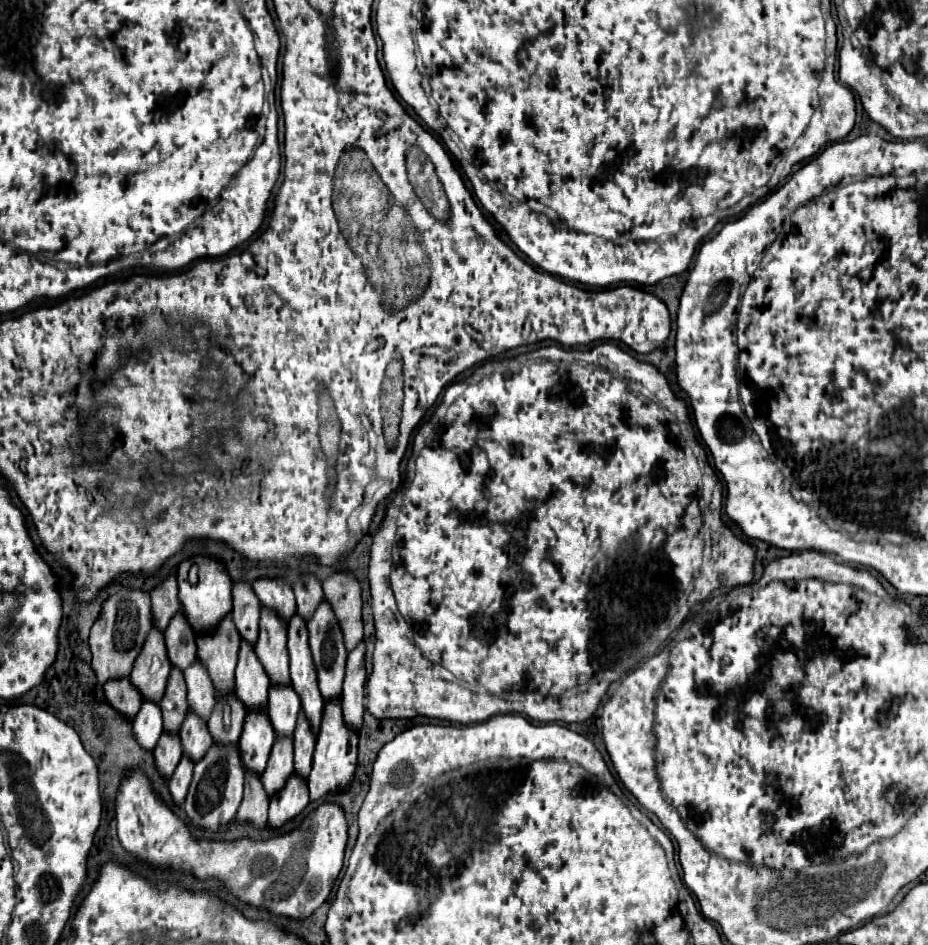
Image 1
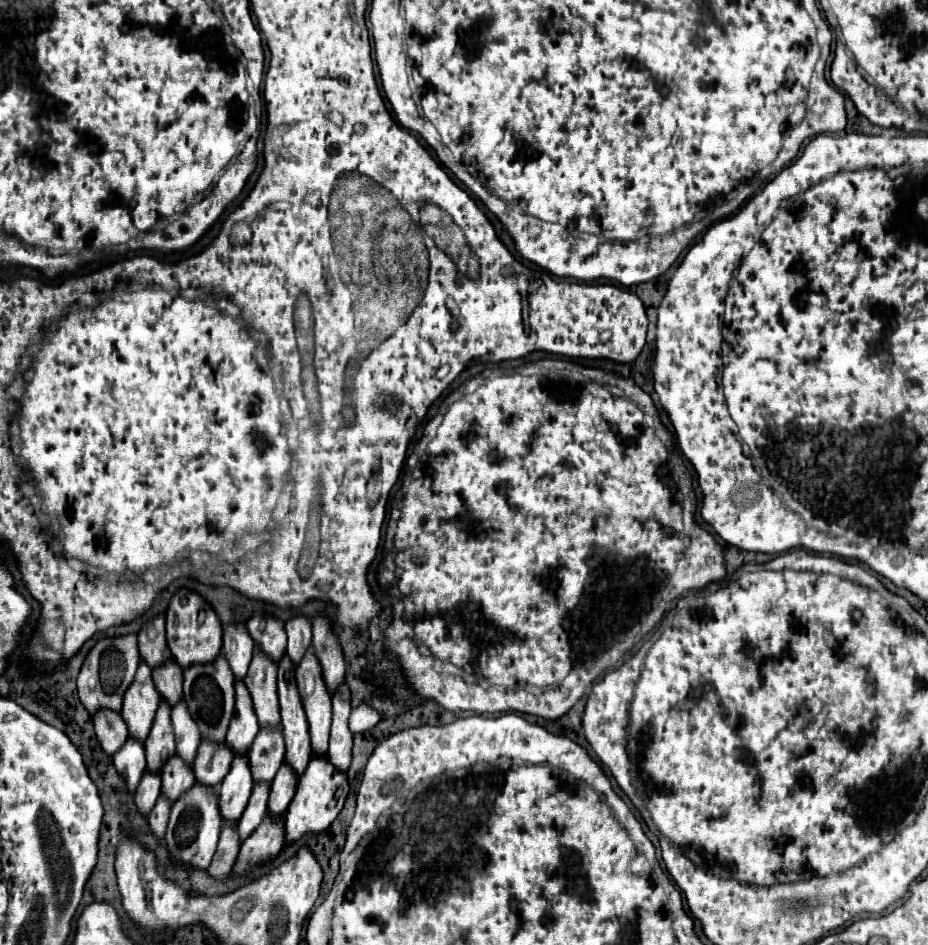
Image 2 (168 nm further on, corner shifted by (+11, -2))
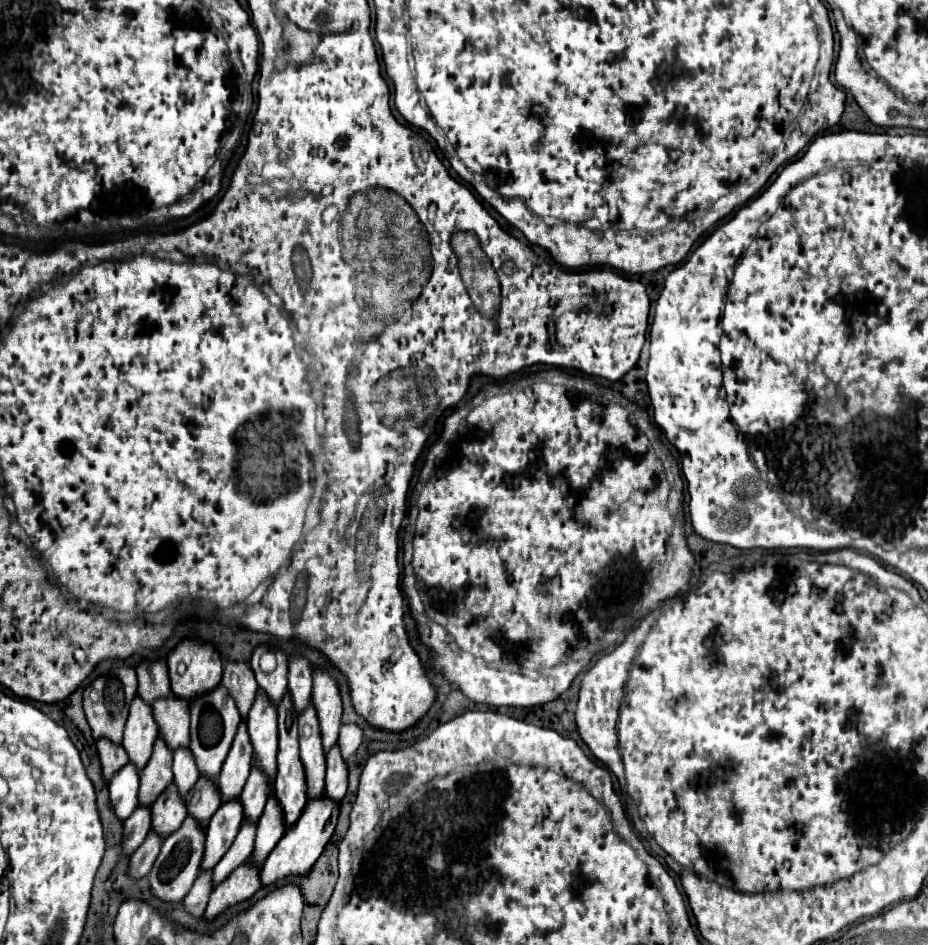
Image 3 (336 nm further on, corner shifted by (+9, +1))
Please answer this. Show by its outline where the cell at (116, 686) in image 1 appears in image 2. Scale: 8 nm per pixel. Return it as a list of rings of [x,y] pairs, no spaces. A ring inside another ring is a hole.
[[[99,709],[93,715],[93,723],[95,723],[97,739],[99,739],[101,747],[105,747],[105,751],[109,755],[113,755],[117,751],[117,747],[121,747],[121,743],[125,743],[127,735],[129,735],[127,723],[125,723],[125,719],[123,719],[123,715],[119,711]]]

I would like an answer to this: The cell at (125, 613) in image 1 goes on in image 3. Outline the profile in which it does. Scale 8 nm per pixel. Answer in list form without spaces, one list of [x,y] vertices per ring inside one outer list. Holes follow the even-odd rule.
[[[127,666],[119,668],[111,676],[97,678],[91,686],[85,688],[83,708],[85,708],[85,716],[87,716],[87,722],[89,722],[91,732],[93,732],[93,740],[107,738],[113,744],[121,744],[123,728],[125,728],[125,722],[127,722],[127,714],[129,714],[129,706],[131,706],[131,700],[135,696],[137,696],[137,676],[135,676],[135,670],[127,668]]]

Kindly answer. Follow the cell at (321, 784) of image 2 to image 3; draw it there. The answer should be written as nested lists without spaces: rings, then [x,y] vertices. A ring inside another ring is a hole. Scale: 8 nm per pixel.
[[[323,796],[323,800],[315,800],[315,804],[307,804],[307,808],[303,810],[303,816],[299,818],[299,824],[295,824],[295,828],[291,828],[291,832],[285,832],[285,836],[279,840],[279,844],[273,848],[273,852],[263,862],[261,872],[259,872],[261,886],[273,886],[291,876],[309,874],[311,866],[321,856],[323,848],[327,846],[327,842],[335,830],[337,816],[339,816],[339,806],[331,804],[331,800],[327,800],[325,796]]]

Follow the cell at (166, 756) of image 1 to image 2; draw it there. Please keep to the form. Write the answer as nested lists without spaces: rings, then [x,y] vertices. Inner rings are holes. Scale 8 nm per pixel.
[[[145,771],[141,777],[141,783],[135,791],[135,803],[143,815],[147,815],[153,809],[153,803],[157,801],[159,793],[161,793],[161,773]]]

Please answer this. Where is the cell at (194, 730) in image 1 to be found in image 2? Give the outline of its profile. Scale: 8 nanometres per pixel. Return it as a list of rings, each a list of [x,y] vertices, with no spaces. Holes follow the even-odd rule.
[[[173,755],[161,769],[161,791],[173,801],[177,799],[177,795],[181,795],[181,791],[185,791],[185,787],[191,787],[195,783],[195,775],[191,765],[181,759],[179,755]]]

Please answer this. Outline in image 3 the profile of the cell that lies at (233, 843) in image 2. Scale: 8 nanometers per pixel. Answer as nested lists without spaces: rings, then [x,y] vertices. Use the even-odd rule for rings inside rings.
[[[201,872],[199,878],[195,880],[193,888],[189,890],[189,894],[183,898],[183,908],[193,918],[199,918],[207,906],[209,894],[211,894],[211,872]]]

